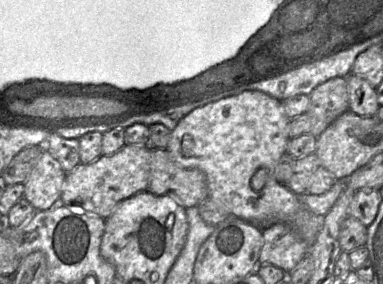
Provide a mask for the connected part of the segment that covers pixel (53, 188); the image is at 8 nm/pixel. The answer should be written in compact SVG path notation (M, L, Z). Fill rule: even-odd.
M45 149L24 184L24 198L35 211L48 210L59 204L66 172Z

